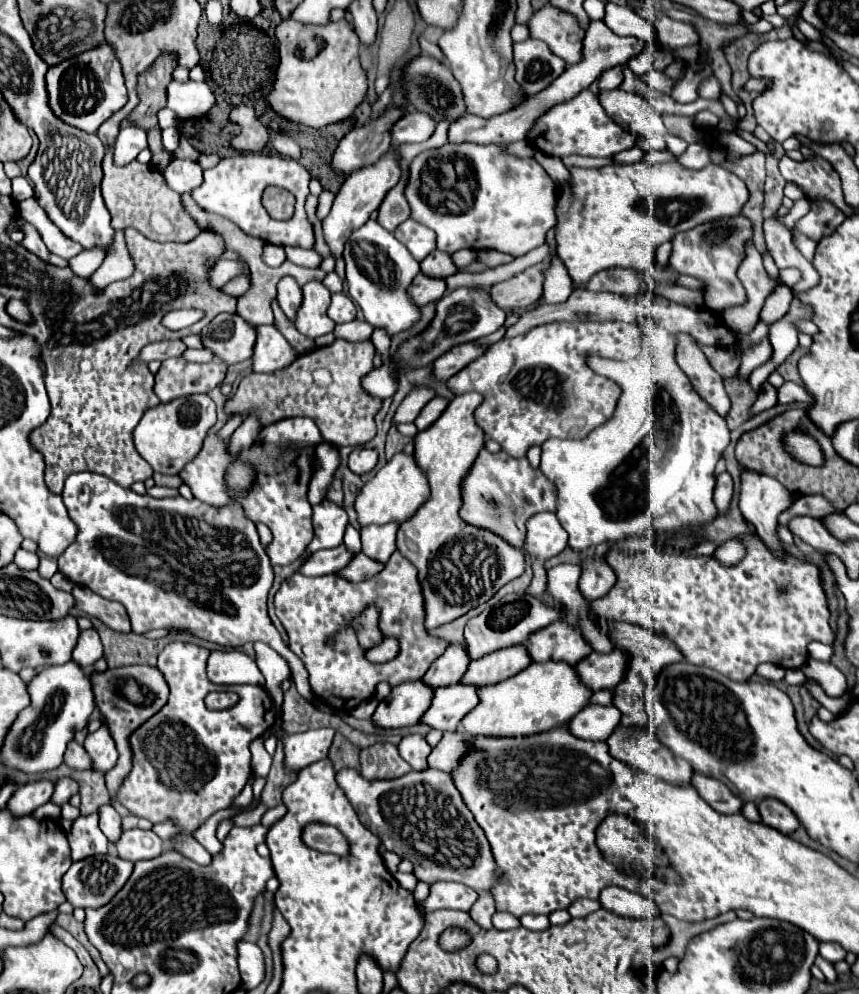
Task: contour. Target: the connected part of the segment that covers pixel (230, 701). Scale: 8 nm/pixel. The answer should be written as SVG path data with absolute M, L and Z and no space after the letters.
M211 692L205 697L204 702L209 710L223 710L233 706L237 702L237 696L233 692Z

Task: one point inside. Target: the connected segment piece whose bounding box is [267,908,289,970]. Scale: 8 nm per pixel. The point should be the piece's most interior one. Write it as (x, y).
(279, 928)

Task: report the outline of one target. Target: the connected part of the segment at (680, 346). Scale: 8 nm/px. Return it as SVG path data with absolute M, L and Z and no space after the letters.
M681 333L677 336L677 364L691 380L693 388L699 396L705 398L707 404L717 408L721 416L727 416L729 412L729 396L723 388L723 378L711 368L701 346L688 334Z

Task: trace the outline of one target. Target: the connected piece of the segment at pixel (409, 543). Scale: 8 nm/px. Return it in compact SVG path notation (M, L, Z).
M477 392L455 396L439 420L415 436L413 458L427 476L431 496L417 514L399 526L397 550L417 568L417 578L425 596L425 630L453 622L483 600L487 602L503 584L521 576L525 568L523 554L517 548L459 518L461 478L485 444L485 434L473 420L473 410L479 404L481 394Z

